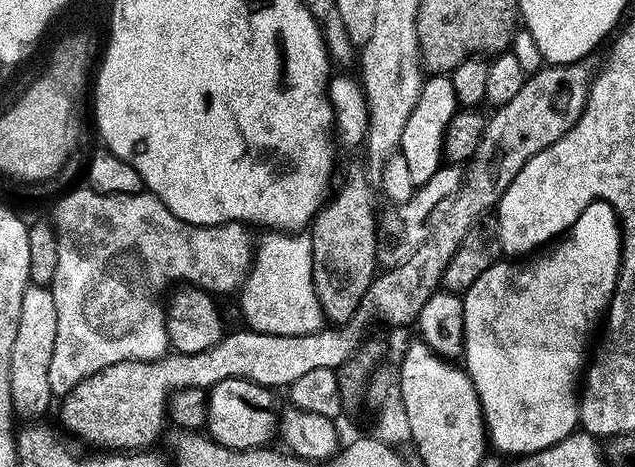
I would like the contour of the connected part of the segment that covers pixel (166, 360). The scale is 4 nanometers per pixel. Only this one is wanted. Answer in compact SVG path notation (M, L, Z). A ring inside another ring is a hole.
M588 60L573 61L570 65L546 64L538 73L526 76L523 87L519 87L519 92L508 103L498 105L492 110L493 118L490 116L486 120L485 130L481 141L477 144L477 150L473 152L473 156L464 166L460 187L457 188L457 192L453 194L448 204L440 210L436 220L432 222L425 242L406 261L378 272L367 291L364 303L355 311L350 321L336 327L322 327L314 333L303 335L271 335L241 327L238 333L226 332L215 344L207 347L207 351L198 353L170 351L154 361L124 361L115 363L111 367L103 367L103 371L95 371L95 375L87 375L87 379L80 381L71 392L60 398L61 421L66 429L64 432L74 433L79 440L94 445L94 447L89 447L97 451L145 451L152 446L149 444L160 435L161 428L167 425L169 397L175 391L187 387L199 387L208 391L223 379L247 379L251 383L270 387L278 387L277 385L288 387L291 383L295 383L295 379L307 375L307 371L336 370L352 357L367 336L365 328L369 325L369 317L374 317L385 325L412 326L416 322L419 311L423 309L423 303L427 301L430 294L438 292L443 271L447 263L451 263L459 243L463 243L463 235L467 235L471 223L475 223L475 219L479 219L484 213L496 210L497 204L501 202L501 196L505 194L507 187L511 187L515 175L519 175L527 159L539 155L539 151L551 147L551 143L555 143L564 133L571 131L571 127L575 127L579 115L585 110L585 100L589 97L591 84L589 64Z

